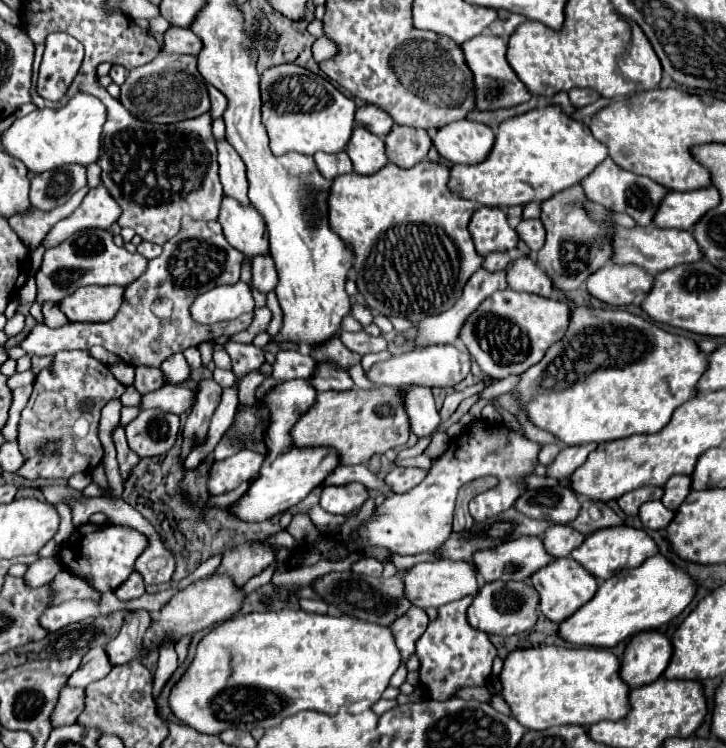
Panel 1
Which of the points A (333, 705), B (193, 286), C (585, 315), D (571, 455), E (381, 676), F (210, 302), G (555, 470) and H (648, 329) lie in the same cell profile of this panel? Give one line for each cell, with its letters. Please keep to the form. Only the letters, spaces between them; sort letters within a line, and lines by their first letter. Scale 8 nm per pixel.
A E
B
C H
D G
F

